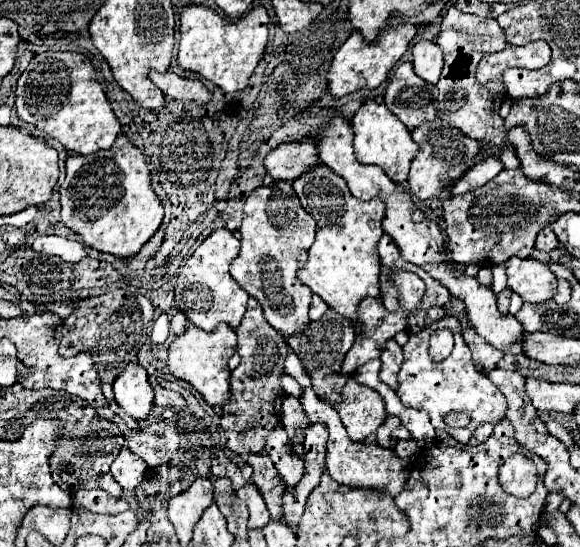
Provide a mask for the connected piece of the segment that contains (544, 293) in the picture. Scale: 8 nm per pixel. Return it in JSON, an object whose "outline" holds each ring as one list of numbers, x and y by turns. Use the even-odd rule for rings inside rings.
{"outline":[[512,257,506,263,508,287,528,303,544,303,556,293,554,273,540,261]]}

